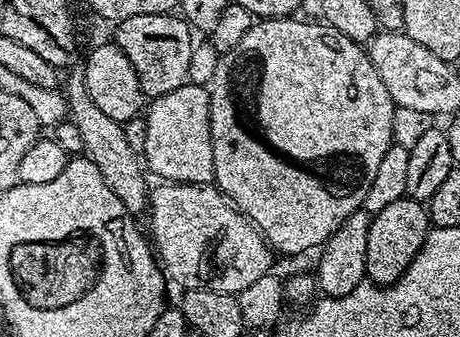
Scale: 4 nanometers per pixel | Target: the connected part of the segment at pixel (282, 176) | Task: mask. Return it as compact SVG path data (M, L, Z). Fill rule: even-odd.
M260 19L246 31L242 43L230 52L223 54L218 63L218 71L210 83L210 135L214 147L214 181L221 193L256 226L264 235L264 240L277 254L304 253L307 249L319 250L325 241L354 215L364 204L370 191L370 183L378 175L378 166L382 163L382 155L393 145L392 128L394 127L394 111L390 91L386 91L386 83L382 83L382 75L368 58L365 46L359 41L346 39L342 31L334 31L334 27L312 21L296 21L300 19Z

